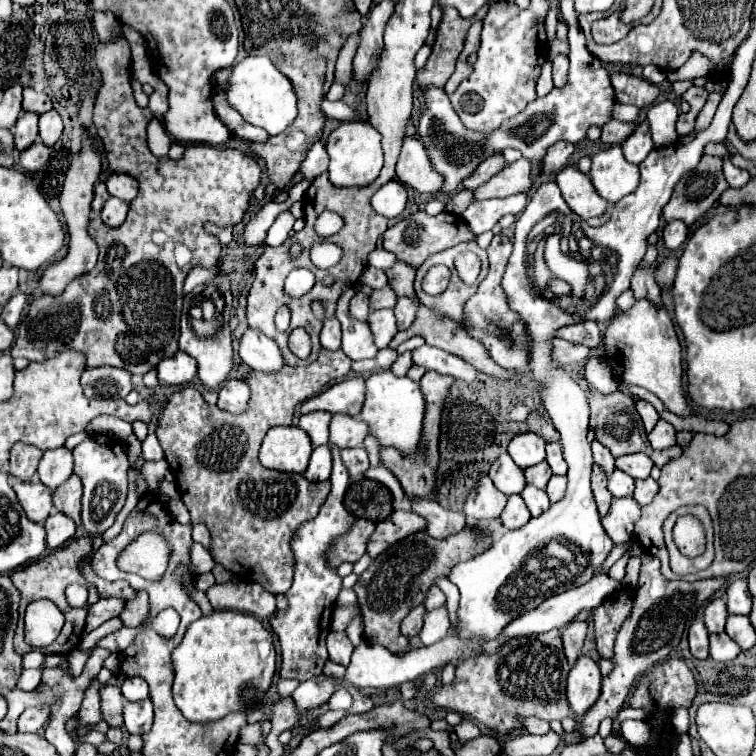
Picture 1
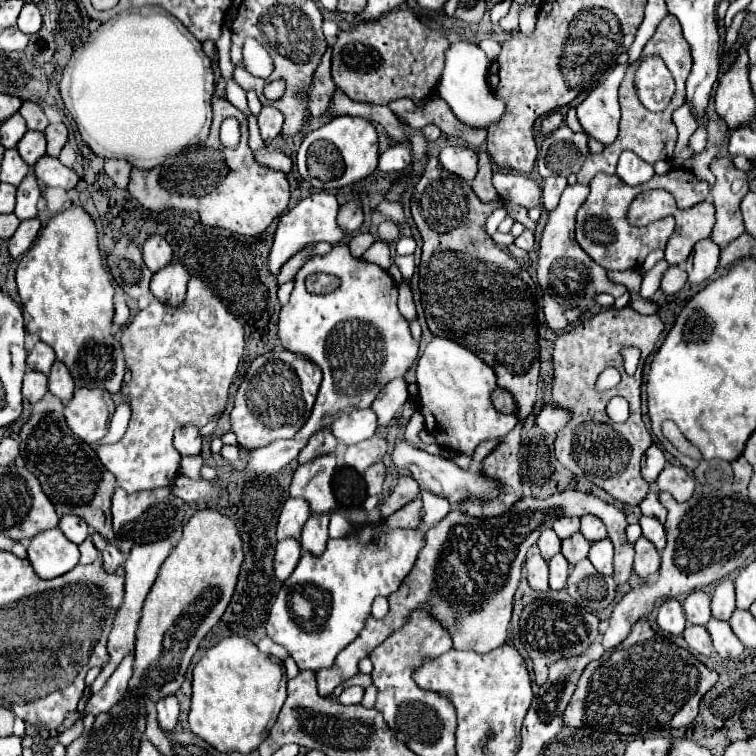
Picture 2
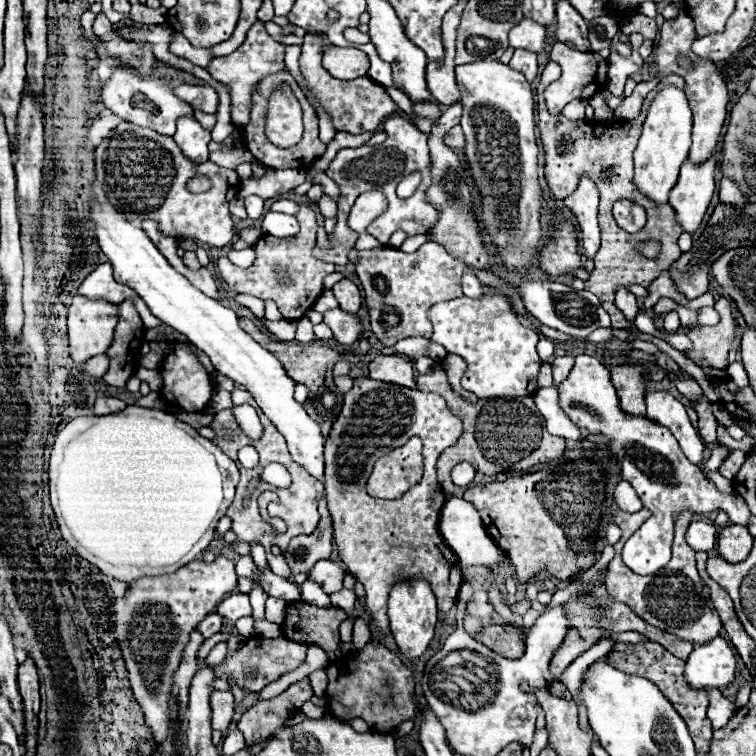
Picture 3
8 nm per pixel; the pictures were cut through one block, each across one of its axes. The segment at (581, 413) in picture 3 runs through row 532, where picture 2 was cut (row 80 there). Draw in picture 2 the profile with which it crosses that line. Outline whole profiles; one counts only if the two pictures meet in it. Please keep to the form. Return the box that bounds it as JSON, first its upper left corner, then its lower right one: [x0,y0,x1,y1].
[634,56,674,112]

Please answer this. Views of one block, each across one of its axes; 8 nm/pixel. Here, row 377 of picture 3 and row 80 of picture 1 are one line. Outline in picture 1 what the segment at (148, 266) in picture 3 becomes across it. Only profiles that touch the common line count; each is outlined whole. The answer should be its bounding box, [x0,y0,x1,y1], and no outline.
[226,56,296,134]

